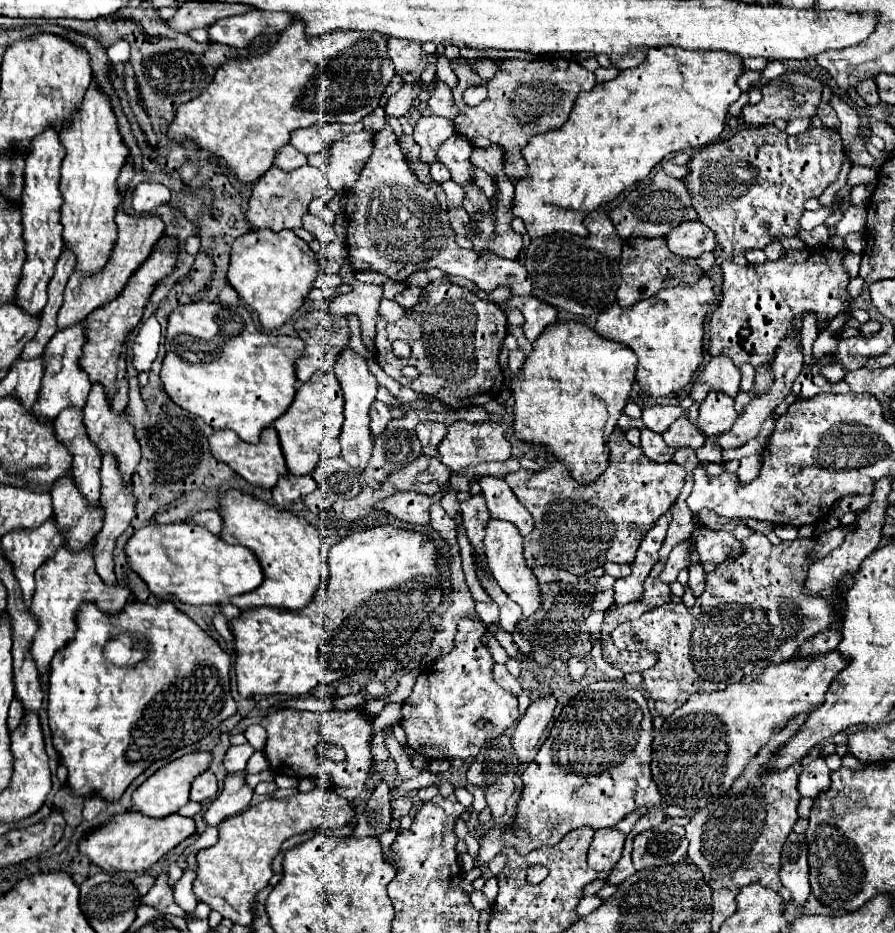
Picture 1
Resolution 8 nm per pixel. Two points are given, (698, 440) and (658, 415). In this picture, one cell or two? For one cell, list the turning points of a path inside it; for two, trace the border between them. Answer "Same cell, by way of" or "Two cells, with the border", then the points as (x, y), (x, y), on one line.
Two cells, with the border (663, 435), (670, 429), (670, 426), (676, 420), (678, 420), (678, 418), (687, 415)

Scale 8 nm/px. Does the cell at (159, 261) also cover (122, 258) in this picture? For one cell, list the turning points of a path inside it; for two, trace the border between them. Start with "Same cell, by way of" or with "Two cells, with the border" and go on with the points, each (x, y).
Two cells, with the border (85, 321), (93, 311), (109, 304), (124, 291), (128, 280), (135, 275), (136, 270), (152, 255), (156, 242), (163, 235)

